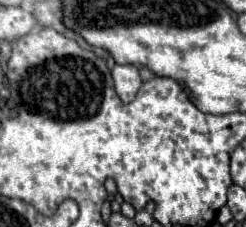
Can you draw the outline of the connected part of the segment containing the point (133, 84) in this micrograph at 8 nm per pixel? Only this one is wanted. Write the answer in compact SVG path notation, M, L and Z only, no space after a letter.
M116 63L114 69L112 69L112 79L114 79L116 93L124 103L130 103L136 97L140 85L142 85L142 79L138 75L136 65L120 65L120 63Z

